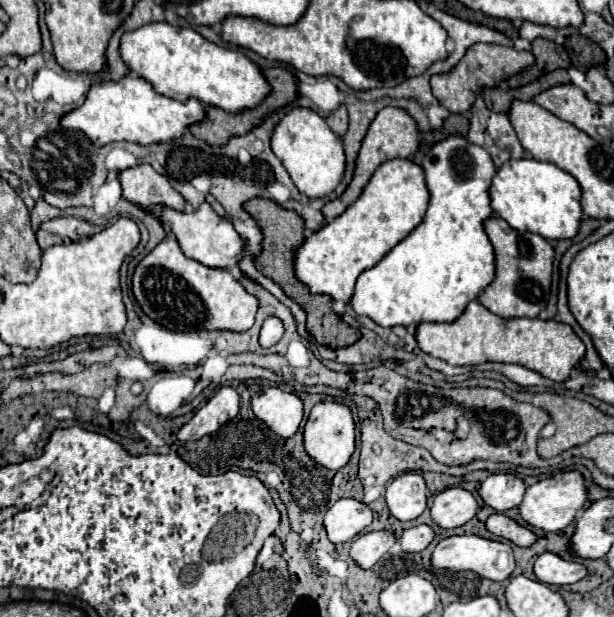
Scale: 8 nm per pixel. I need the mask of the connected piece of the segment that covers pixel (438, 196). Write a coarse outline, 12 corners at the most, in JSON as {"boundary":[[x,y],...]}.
{"boundary":[[428,151],[422,223],[360,273],[382,327],[450,323],[494,277],[490,155]]}

